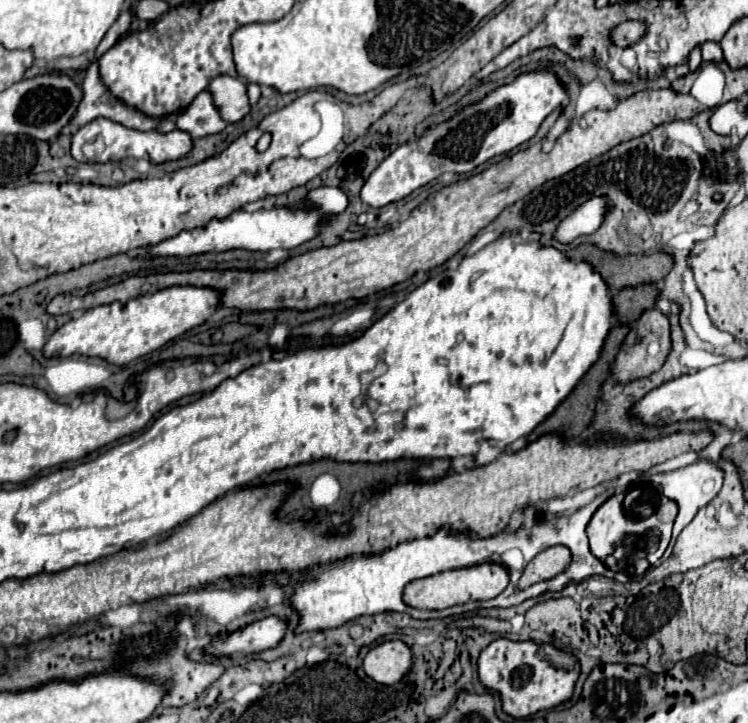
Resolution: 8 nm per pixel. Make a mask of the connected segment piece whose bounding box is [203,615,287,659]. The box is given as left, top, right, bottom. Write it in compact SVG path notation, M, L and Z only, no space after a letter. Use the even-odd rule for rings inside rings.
M265 617L261 621L249 623L231 633L219 633L203 647L203 653L211 657L231 657L237 653L261 653L265 649L275 649L287 633L287 621L281 617Z

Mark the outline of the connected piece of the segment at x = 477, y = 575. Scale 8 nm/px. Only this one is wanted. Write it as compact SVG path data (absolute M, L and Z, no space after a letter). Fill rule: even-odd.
M485 563L485 565L477 565L469 569L453 569L453 571L431 575L427 579L413 581L405 589L403 601L417 609L445 609L445 607L453 607L453 605L461 605L469 601L493 599L507 587L507 583L509 583L509 575L503 567L495 563Z

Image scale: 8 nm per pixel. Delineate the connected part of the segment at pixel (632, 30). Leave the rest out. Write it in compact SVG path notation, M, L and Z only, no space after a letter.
M625 21L625 23L619 23L611 31L611 43L619 45L619 47L629 47L629 45L641 41L645 31L647 31L645 21Z

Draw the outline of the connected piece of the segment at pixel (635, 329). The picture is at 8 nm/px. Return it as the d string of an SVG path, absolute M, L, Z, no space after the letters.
M657 309L643 311L641 317L637 319L637 323L627 333L625 341L621 343L619 353L615 355L615 361L611 365L611 379L615 379L617 383L629 383L629 381L635 381L641 377L649 377L651 373L661 369L669 349L671 349L671 339L669 339L667 315L659 313Z

